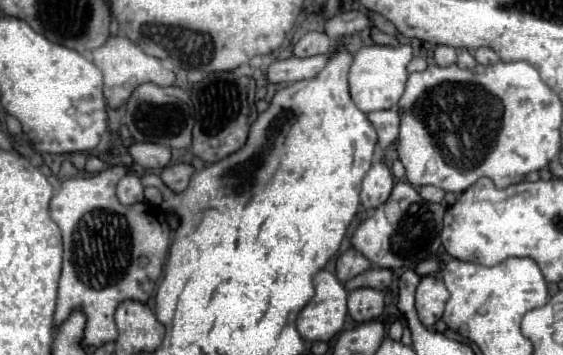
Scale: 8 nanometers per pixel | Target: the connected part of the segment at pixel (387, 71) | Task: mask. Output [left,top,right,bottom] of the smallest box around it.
[350,45,414,113]

